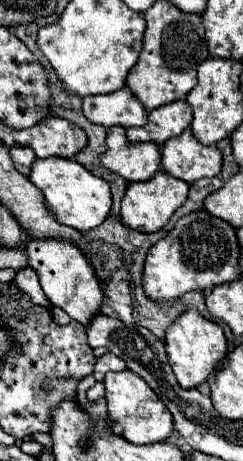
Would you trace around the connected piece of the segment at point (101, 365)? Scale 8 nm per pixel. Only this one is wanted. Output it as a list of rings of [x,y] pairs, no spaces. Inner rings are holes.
[[[111,352],[103,354],[101,358],[97,358],[95,370],[93,370],[93,378],[95,378],[97,382],[101,382],[109,370],[125,370],[125,362],[123,362],[119,356],[111,354]]]

